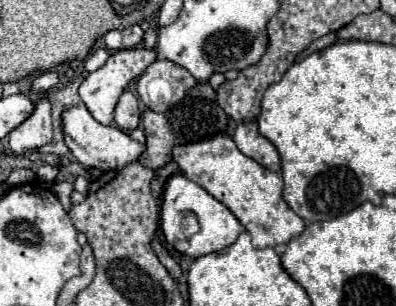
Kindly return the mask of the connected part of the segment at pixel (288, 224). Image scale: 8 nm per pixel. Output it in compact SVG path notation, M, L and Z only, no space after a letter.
M219 132L199 142L175 146L173 160L179 164L185 178L205 188L213 198L223 202L233 212L233 216L251 234L255 248L287 244L291 238L303 232L305 222L281 198L283 178L273 176L269 170L241 154L227 132Z

